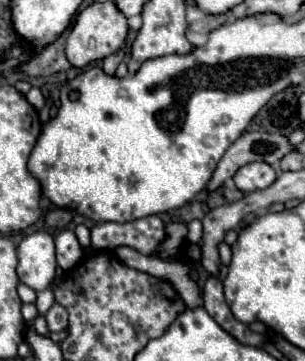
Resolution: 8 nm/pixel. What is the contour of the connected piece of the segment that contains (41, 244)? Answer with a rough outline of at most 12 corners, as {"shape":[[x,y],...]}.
{"shape":[[35,231],[17,247],[19,279],[35,291],[51,285],[55,241]]}

